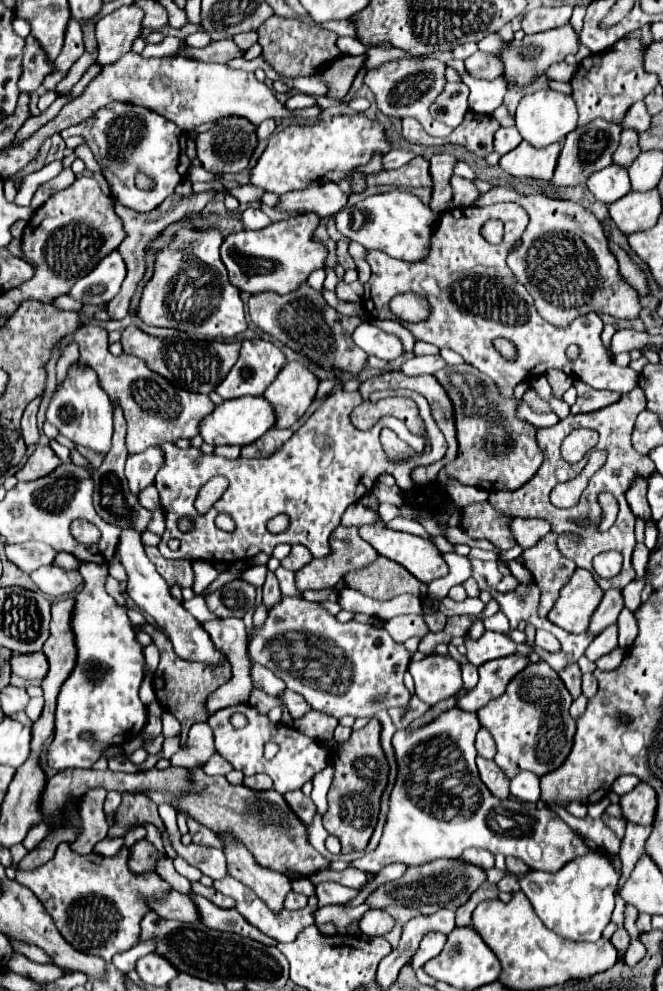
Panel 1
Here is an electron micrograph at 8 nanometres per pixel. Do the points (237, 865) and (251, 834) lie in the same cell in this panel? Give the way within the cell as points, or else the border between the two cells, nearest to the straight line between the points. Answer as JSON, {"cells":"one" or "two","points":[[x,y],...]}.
{"cells":"two","points":[[219,835],[221,833],[230,833],[250,850],[254,855],[255,861],[260,866],[285,874],[291,881]]}

